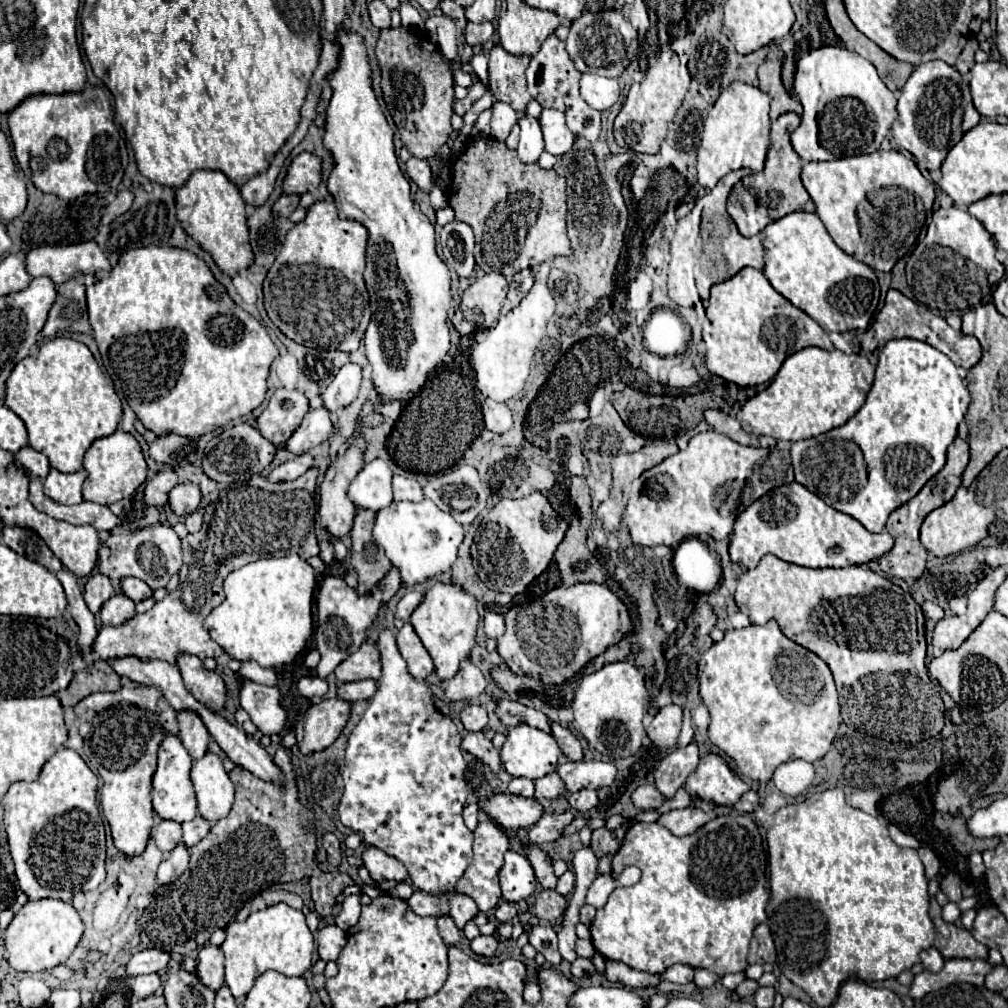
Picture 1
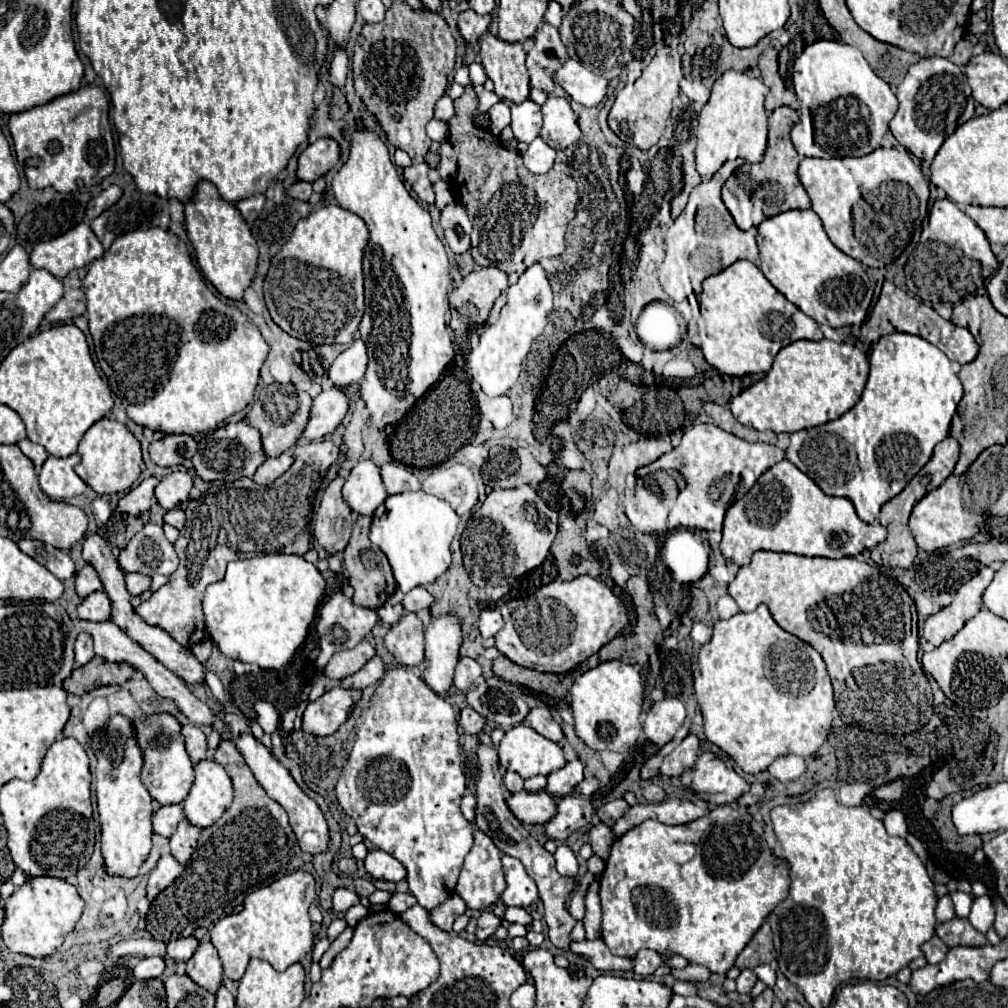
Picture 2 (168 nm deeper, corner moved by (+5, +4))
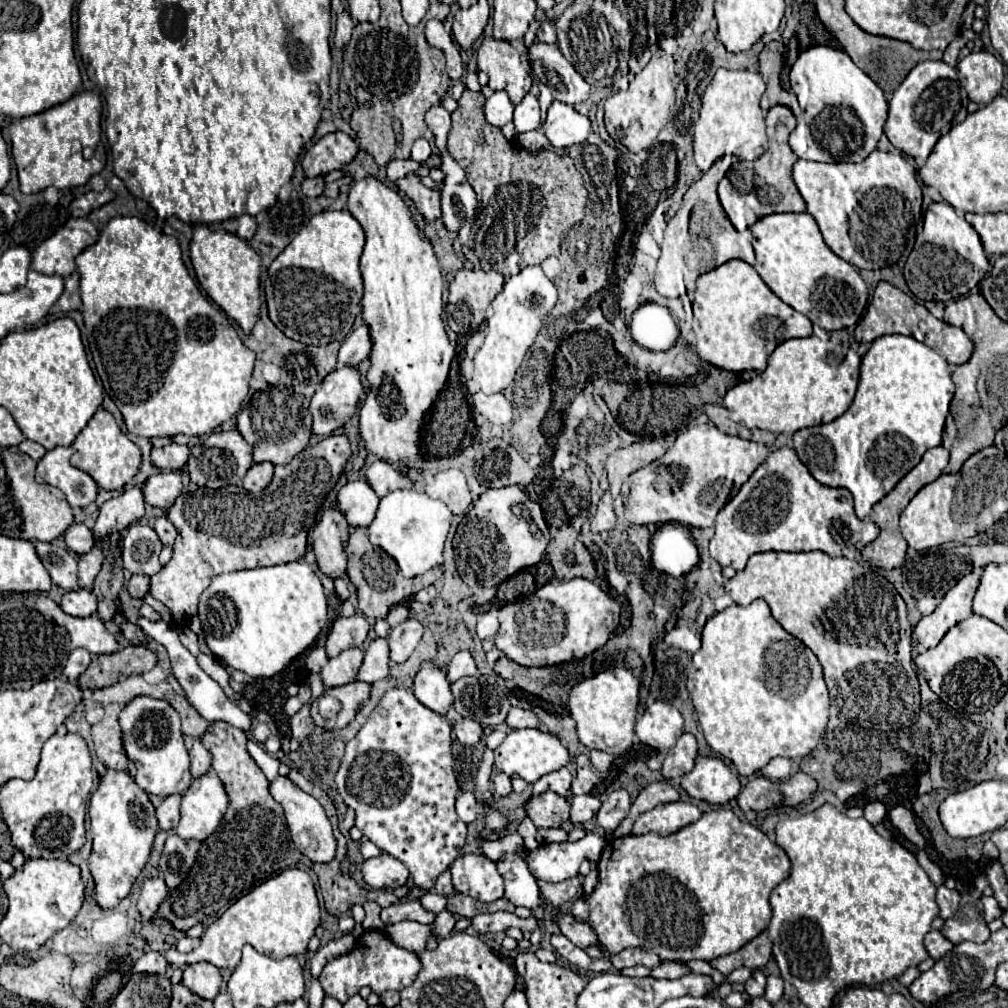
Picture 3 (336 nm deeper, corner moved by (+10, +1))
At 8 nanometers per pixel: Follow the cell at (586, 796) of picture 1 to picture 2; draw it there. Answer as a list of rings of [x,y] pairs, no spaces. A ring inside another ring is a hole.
[[[587,777],[587,779],[583,779],[583,781],[575,787],[575,793],[577,793],[577,795],[583,795],[583,797],[591,797],[591,795],[597,791],[597,787],[599,787],[599,781],[597,781],[595,777]]]

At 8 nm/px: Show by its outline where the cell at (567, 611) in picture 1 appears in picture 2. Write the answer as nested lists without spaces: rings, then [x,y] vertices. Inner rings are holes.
[[[581,575],[573,581],[557,577],[527,599],[503,603],[501,615],[505,627],[495,635],[495,647],[513,663],[545,673],[571,671],[575,665],[595,655],[627,625],[627,609],[621,599],[617,599],[607,585],[589,575]]]

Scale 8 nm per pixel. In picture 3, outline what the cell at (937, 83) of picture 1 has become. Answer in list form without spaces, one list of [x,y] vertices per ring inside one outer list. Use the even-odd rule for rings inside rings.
[[[942,60],[916,64],[898,86],[888,106],[888,120],[884,124],[884,134],[888,136],[888,140],[904,154],[926,160],[938,138],[952,128],[952,118],[960,110],[958,70]]]

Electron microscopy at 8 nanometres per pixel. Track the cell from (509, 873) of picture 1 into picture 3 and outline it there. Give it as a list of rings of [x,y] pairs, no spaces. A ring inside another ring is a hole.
[[[504,854],[496,864],[506,884],[504,892],[506,900],[510,900],[514,906],[524,906],[524,908],[534,908],[534,906],[538,908],[542,904],[536,880],[530,874],[528,864],[518,854]]]

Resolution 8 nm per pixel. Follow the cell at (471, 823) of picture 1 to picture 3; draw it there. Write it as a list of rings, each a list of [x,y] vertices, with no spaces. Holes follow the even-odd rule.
[[[462,792],[462,794],[458,794],[458,798],[456,798],[456,812],[458,812],[458,816],[460,816],[466,824],[474,822],[474,820],[478,818],[478,812],[480,812],[480,804],[478,804],[476,796],[474,796],[472,792]]]

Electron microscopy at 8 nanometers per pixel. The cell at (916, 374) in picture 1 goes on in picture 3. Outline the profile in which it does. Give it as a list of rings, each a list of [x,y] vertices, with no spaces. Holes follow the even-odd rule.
[[[880,336],[862,358],[860,382],[852,406],[834,422],[794,432],[794,450],[810,474],[830,488],[846,488],[854,496],[854,510],[864,520],[872,506],[880,502],[924,456],[928,448],[942,442],[944,420],[954,396],[952,367],[932,348],[912,336]]]

